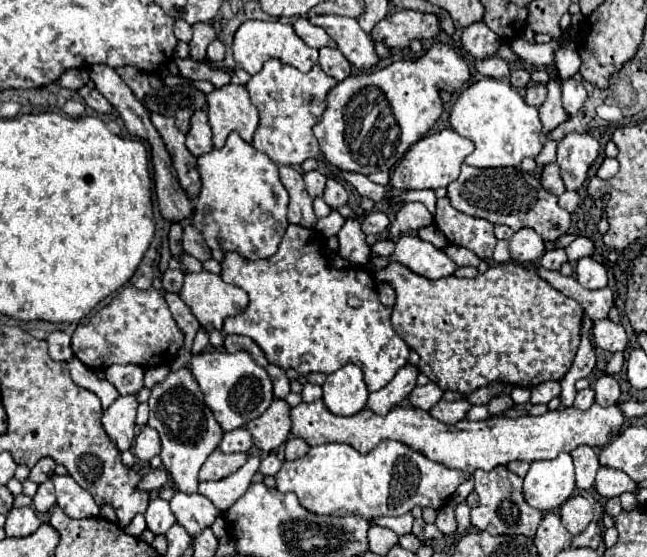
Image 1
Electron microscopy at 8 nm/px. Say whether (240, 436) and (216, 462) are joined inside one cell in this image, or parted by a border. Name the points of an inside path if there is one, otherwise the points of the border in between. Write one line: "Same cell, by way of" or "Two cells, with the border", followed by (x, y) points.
Two cells, with the border (218, 449), (225, 453), (248, 453)

